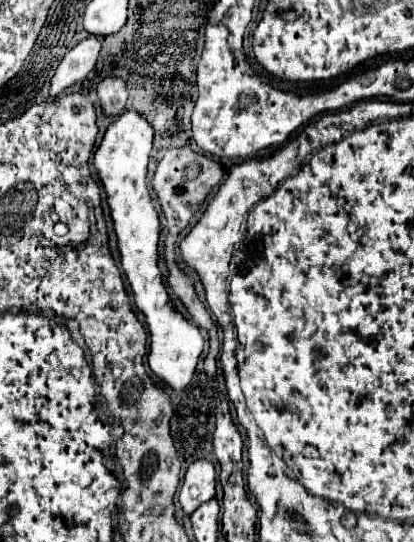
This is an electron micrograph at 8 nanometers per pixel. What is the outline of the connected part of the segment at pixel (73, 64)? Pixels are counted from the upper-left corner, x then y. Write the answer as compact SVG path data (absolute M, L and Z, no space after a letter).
M86 37L74 49L70 49L64 55L64 59L60 61L60 65L52 77L50 95L56 97L60 91L68 89L72 83L82 81L94 69L100 49L102 49L102 45L100 45L98 37Z

